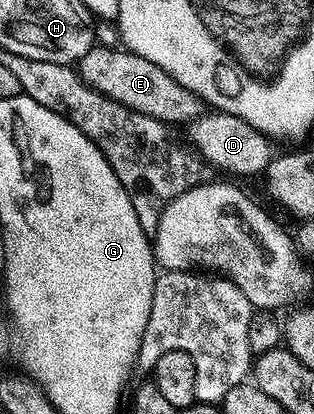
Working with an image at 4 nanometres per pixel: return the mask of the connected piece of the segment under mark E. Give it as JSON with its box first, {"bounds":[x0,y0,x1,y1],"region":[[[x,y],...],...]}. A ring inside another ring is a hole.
{"bounds":[79,45,207,127],"region":[[[95,45],[79,61],[81,76],[95,90],[127,105],[128,108],[147,113],[148,116],[161,119],[173,127],[179,126],[179,123],[192,124],[206,112],[207,107],[202,98],[191,93],[159,65],[128,49],[117,49],[120,48]]]}

